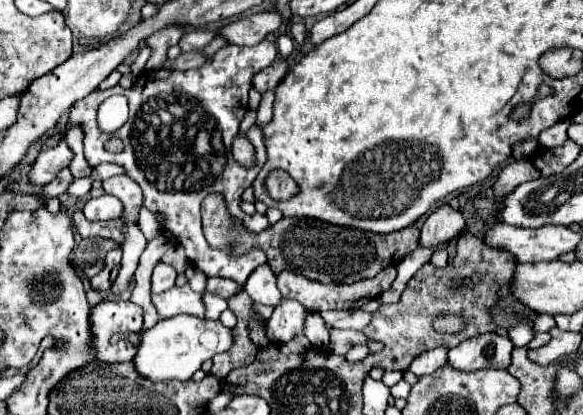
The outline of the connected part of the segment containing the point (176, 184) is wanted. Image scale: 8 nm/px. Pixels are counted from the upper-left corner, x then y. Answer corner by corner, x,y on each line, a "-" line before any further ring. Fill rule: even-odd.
262,40
256,46
226,46
218,50
204,68
188,72
168,68
160,68
156,72
146,70
140,74
140,82
128,90
124,90
122,86
114,86
106,90
106,96
102,92
92,92
90,96
74,102
74,106
70,108
68,124
58,134
50,136
44,142
42,150
54,148
72,126
82,126
84,154
90,166
98,166
98,162
120,164
126,174
136,184
140,184
144,192
144,208
160,212
164,216
160,226
162,232
172,236
184,248
186,258
192,266
200,268
206,276
224,276
234,278
236,282
244,282
256,266
266,262
266,254
258,248
250,248
246,250
246,254
236,256
230,250
212,248
202,232
200,206
208,194
218,192
224,196
226,208
232,218
238,220
246,232
258,234
268,228
266,216
259,213
251,216
240,210
242,192
252,184
252,180
266,162
262,130
256,126
248,130
248,140
260,142
260,162
256,162
252,168
244,168
236,162
236,158
232,156
232,142
238,136
240,120
248,110
250,82
260,70
276,60
276,52
276,44
268,40
-
110,94
124,94
128,98
130,118
122,128
107,134
98,130
96,110
-
154,136
160,138
156,144
-
110,138
120,138
124,150
108,152
106,142
-
154,168
160,168
160,191
158,184
154,182

